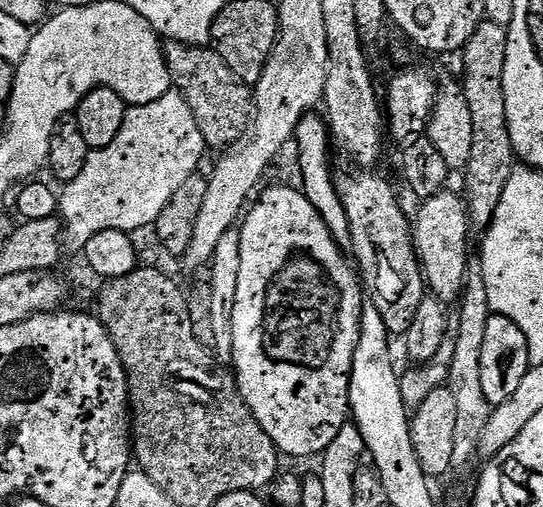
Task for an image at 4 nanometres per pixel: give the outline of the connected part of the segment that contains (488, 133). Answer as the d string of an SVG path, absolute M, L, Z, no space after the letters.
M484 20L469 36L467 45L461 51L463 57L463 78L461 85L465 92L465 100L469 100L469 112L473 115L473 156L469 156L469 164L465 171L467 190L465 201L471 216L471 225L476 231L486 231L493 216L497 212L497 204L501 204L501 196L505 192L505 184L509 184L509 176L515 171L517 155L509 140L509 124L505 116L505 88L503 73L505 72L505 48L507 47L507 27L492 20Z

